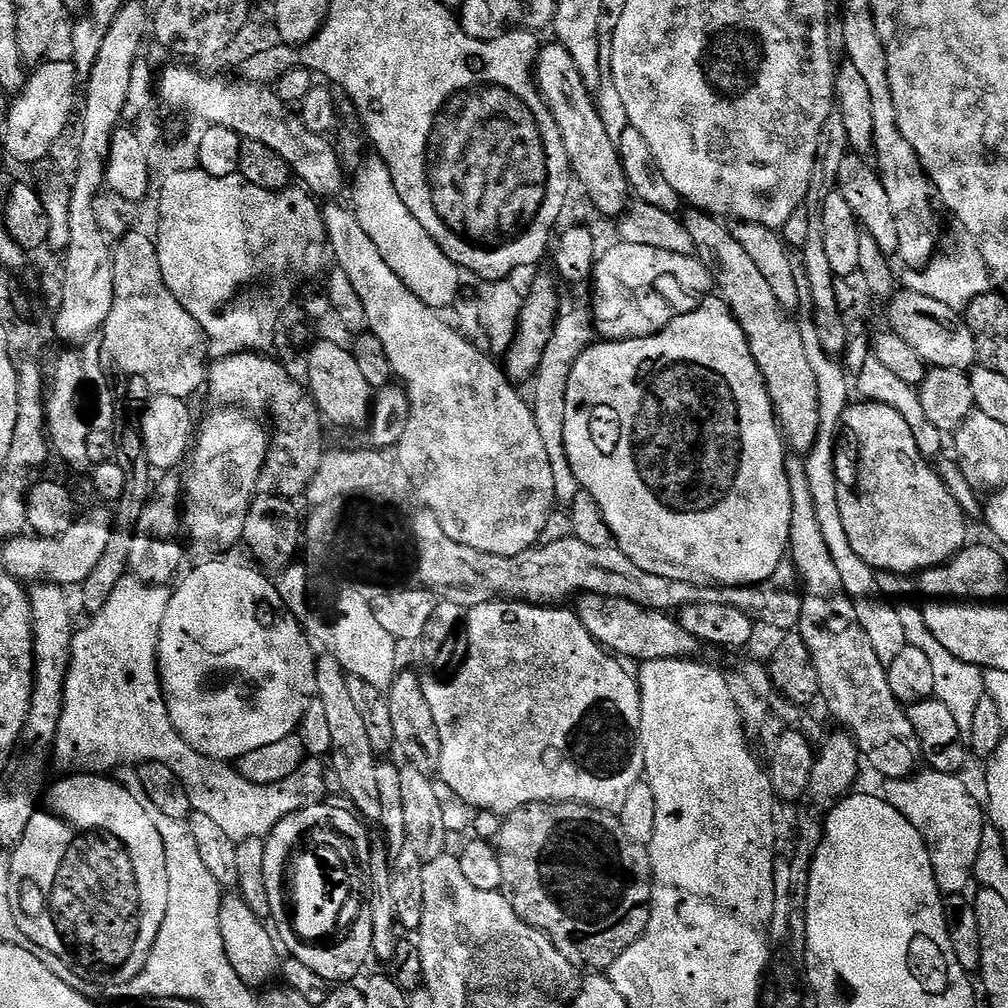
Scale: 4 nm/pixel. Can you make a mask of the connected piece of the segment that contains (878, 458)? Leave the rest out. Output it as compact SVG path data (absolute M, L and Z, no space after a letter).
M852 402L840 419L840 426L842 435L836 445L838 510L851 549L873 571L901 576L940 566L954 557L968 536L965 511L945 487L939 473L924 465L925 457L921 456L906 420L885 404Z

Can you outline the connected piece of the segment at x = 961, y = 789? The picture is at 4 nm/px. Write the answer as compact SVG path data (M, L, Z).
M921 771L907 780L887 781L888 803L894 805L922 834L930 850L930 862L934 866L936 879L969 880L974 876L974 862L978 862L978 850L982 846L982 830L986 827L986 816L968 793L959 775L950 772Z

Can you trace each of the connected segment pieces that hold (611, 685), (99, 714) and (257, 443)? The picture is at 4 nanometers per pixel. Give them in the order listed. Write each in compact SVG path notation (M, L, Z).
M495 600L489 604L482 606L474 606L467 609L466 612L466 628L468 624L468 657L464 660L464 665L460 668L460 673L453 678L449 684L443 684L440 680L423 681L426 701L430 704L431 713L434 714L434 723L438 730L438 738L441 739L441 758L439 761L439 779L444 780L447 786L450 786L454 793L458 794L458 798L464 799L473 810L492 811L497 814L507 814L517 812L520 808L524 808L528 804L579 804L592 808L605 808L606 811L615 813L622 806L622 802L626 802L626 794L630 794L630 789L635 784L641 783L644 776L644 755L640 749L640 685L637 677L632 676L623 668L625 665L621 663L615 655L609 654L605 649L597 644L596 639L591 636L584 626L580 624L580 619L576 617L575 611L569 610L564 606L541 606L539 604L519 604L517 600Z
M126 574L118 582L118 586L114 586L114 594L110 594L110 598L106 602L106 606L102 606L102 610L98 610L91 617L92 620L84 629L77 631L72 637L72 657L68 663L68 673L66 674L66 682L64 683L64 712L60 715L60 725L56 731L56 742L54 745L54 764L60 768L65 768L68 774L108 774L111 768L124 768L127 764L131 766L139 766L149 764L150 762L158 762L164 764L168 769L172 770L177 778L182 782L186 794L190 797L193 811L205 814L211 819L227 837L232 841L240 843L244 840L265 839L272 832L274 826L283 818L289 817L290 814L297 813L298 810L309 808L312 805L321 804L325 799L324 792L326 784L324 782L324 768L319 759L311 759L307 761L299 771L291 775L290 778L284 778L281 782L268 784L254 784L241 776L239 771L228 762L212 760L202 754L198 754L184 739L178 734L178 730L172 725L172 719L168 713L168 704L164 700L164 687L160 685L160 631L162 630L162 618L166 618L166 606L172 597L171 591L164 586L153 586L151 584L143 584L137 580L135 576Z
M217 407L204 421L199 421L198 431L194 436L194 443L190 455L183 465L184 488L182 484L182 528L188 531L192 544L204 554L224 554L227 548L239 545L244 539L246 514L257 495L256 482L260 477L260 470L268 457L270 432L267 427L259 424L253 413L242 408Z

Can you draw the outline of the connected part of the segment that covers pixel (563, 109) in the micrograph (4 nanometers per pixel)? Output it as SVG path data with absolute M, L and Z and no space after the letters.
M559 42L545 43L536 59L534 79L536 89L550 110L558 130L562 134L562 146L566 148L571 175L584 187L588 200L604 216L619 218L629 211L630 189L622 170L616 143L610 140L602 126L599 110L589 88L574 66L574 58Z

